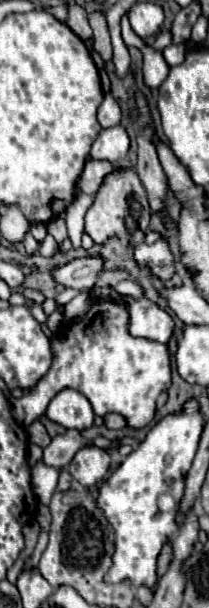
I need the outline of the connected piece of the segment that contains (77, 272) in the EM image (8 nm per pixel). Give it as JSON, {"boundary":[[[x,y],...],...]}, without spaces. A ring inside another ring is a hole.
{"boundary":[[[84,256],[84,258],[74,258],[62,266],[52,268],[52,278],[66,288],[76,288],[80,292],[88,292],[94,282],[98,280],[100,272],[104,270],[104,260],[102,256]]]}

